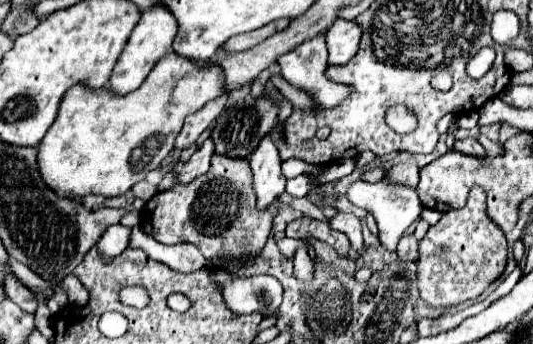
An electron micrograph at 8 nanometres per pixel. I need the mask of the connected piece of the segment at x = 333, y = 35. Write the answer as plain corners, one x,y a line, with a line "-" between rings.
339,19
325,33
327,49
329,49
329,65
344,65
359,51
359,41
363,35
363,27
349,19

